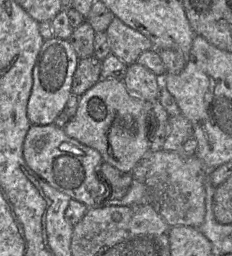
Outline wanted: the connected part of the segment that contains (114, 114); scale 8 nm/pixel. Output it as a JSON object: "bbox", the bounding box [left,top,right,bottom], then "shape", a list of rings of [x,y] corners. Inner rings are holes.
{"bbox":[63,79,150,173],"shape":[[[100,79],[79,97],[77,112],[63,130],[70,138],[97,150],[103,162],[131,173],[137,162],[150,153],[150,104],[131,94],[123,81]]]}

